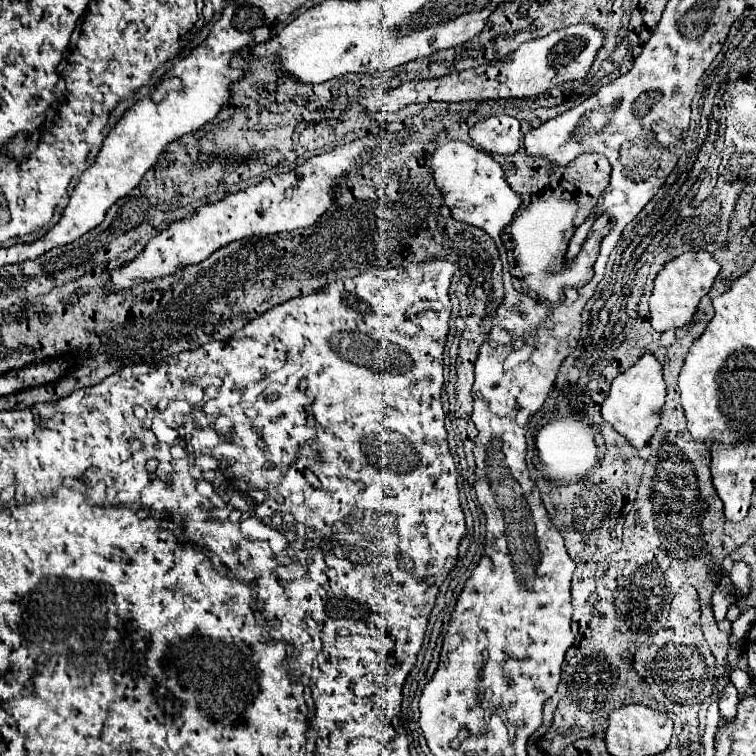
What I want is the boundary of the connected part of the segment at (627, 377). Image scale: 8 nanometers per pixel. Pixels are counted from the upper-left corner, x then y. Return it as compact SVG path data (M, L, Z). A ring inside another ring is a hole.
M646 352L634 366L614 378L608 398L602 402L602 418L610 422L616 432L626 436L634 448L648 444L652 434L660 424L662 406L666 402L666 382L662 376L662 364L654 358L652 352Z

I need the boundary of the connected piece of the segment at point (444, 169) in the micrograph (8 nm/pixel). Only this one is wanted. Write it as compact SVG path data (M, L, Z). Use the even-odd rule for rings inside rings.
M452 140L434 148L428 160L428 168L444 196L444 204L450 208L452 218L483 229L496 242L496 248L504 258L506 250L500 240L500 230L508 226L516 208L520 208L520 196L514 194L514 190L504 180L500 164L490 154L460 140Z

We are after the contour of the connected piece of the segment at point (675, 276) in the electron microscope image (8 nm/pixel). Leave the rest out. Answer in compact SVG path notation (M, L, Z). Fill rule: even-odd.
M686 252L674 260L670 260L664 270L656 276L654 290L650 296L650 324L656 332L664 332L670 328L682 328L688 324L702 300L704 294L710 292L716 276L720 272L720 264L708 252Z

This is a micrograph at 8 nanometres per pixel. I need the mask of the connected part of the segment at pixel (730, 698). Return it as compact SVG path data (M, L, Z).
M728 682L728 686L724 688L724 692L720 696L720 718L722 718L722 722L730 722L730 720L736 718L738 702L740 702L738 692L736 692L734 684Z

